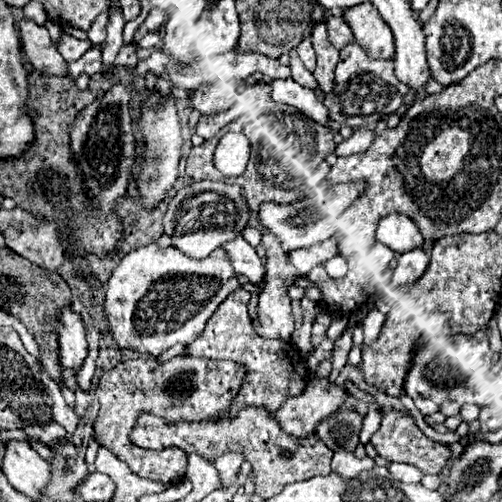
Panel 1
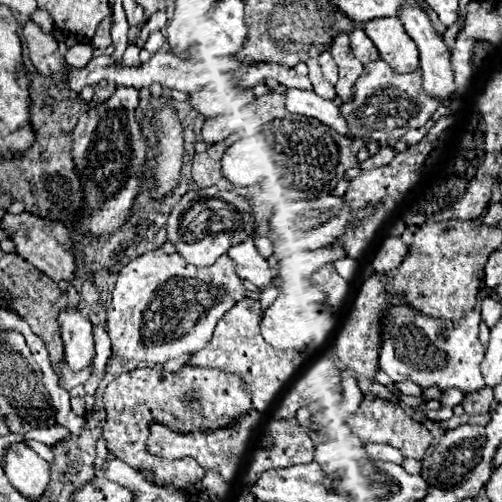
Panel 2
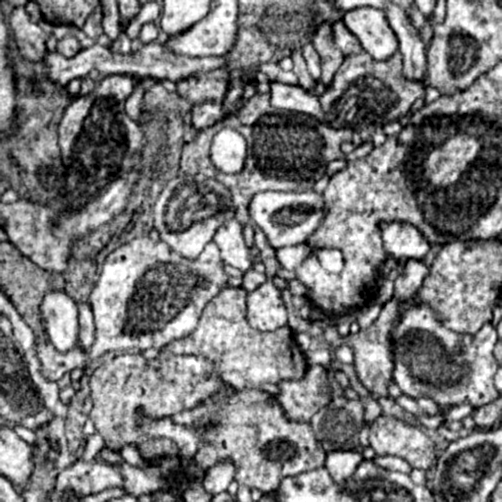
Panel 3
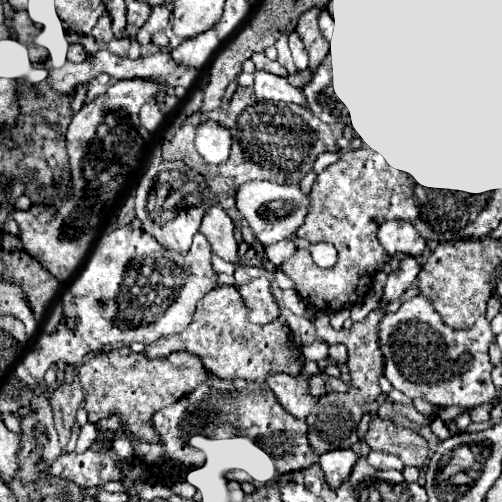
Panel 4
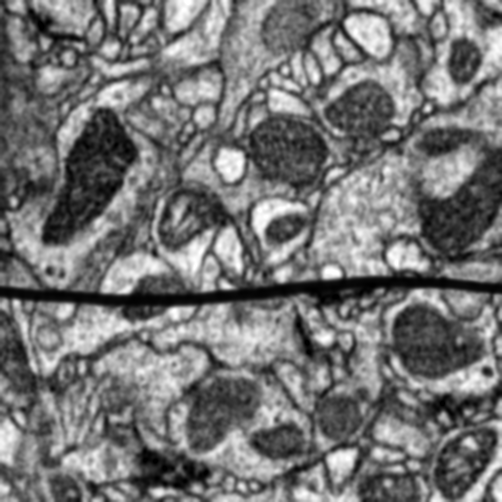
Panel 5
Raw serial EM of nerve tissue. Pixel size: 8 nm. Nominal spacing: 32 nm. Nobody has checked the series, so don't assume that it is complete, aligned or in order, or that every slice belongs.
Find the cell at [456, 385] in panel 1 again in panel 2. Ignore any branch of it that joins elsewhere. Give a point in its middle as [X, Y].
[431, 353]

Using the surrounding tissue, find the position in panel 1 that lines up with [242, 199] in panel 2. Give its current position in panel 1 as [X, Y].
[231, 190]

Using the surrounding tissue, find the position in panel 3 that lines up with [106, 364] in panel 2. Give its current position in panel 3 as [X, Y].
[93, 351]

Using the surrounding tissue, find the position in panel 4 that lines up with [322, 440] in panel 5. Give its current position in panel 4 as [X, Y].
[318, 444]

